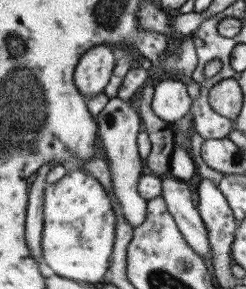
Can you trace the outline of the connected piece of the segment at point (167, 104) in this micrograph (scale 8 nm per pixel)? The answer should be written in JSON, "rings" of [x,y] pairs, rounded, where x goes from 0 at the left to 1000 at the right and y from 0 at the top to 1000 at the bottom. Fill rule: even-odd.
{"rings":[[[663,273],[622,298],[610,381],[642,408],[715,433],[740,401],[764,394],[776,353],[752,291],[715,273]]]}

